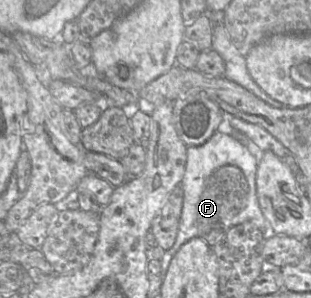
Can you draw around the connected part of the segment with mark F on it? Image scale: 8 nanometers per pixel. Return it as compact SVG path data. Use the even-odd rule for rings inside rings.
M216 131L205 143L187 147L185 173L181 181L184 191L183 207L174 245L165 251L161 262L162 279L179 248L199 236L213 247L231 226L245 221L254 223L263 233L265 217L256 194L258 161L241 142L229 134Z

